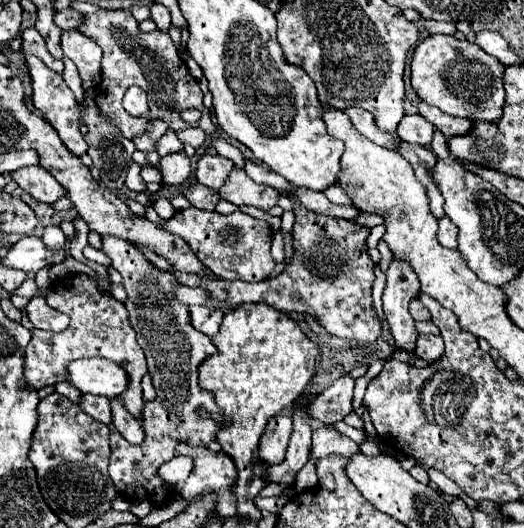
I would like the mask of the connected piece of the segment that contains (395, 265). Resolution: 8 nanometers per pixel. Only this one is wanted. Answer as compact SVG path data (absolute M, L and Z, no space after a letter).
M392 257L386 269L386 289L382 295L382 309L386 313L396 347L408 353L414 353L418 339L414 319L408 313L408 303L410 299L418 297L418 293L420 293L420 281L416 279L412 267L408 267L404 259Z

